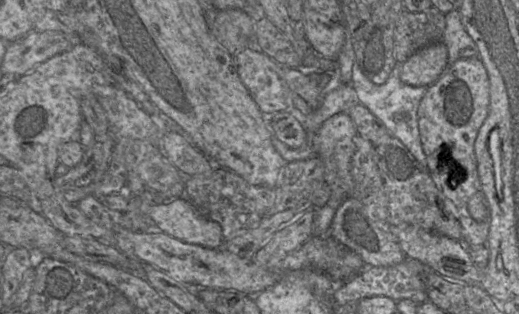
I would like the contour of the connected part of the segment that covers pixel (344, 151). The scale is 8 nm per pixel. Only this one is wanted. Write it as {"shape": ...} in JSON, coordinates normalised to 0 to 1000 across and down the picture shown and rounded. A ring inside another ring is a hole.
{"shape":[[[671,360],[644,366],[624,385],[603,436],[592,436],[588,459],[572,475],[563,475],[541,452],[524,420],[520,401],[524,459],[536,490],[551,519],[595,506],[603,497],[617,503],[624,525],[624,573],[634,592],[638,621],[626,656],[607,666],[601,752],[620,755],[634,748],[636,723],[645,678],[667,627],[674,627],[680,608],[676,557],[676,510],[684,484],[682,436],[688,430],[684,398]]]}

